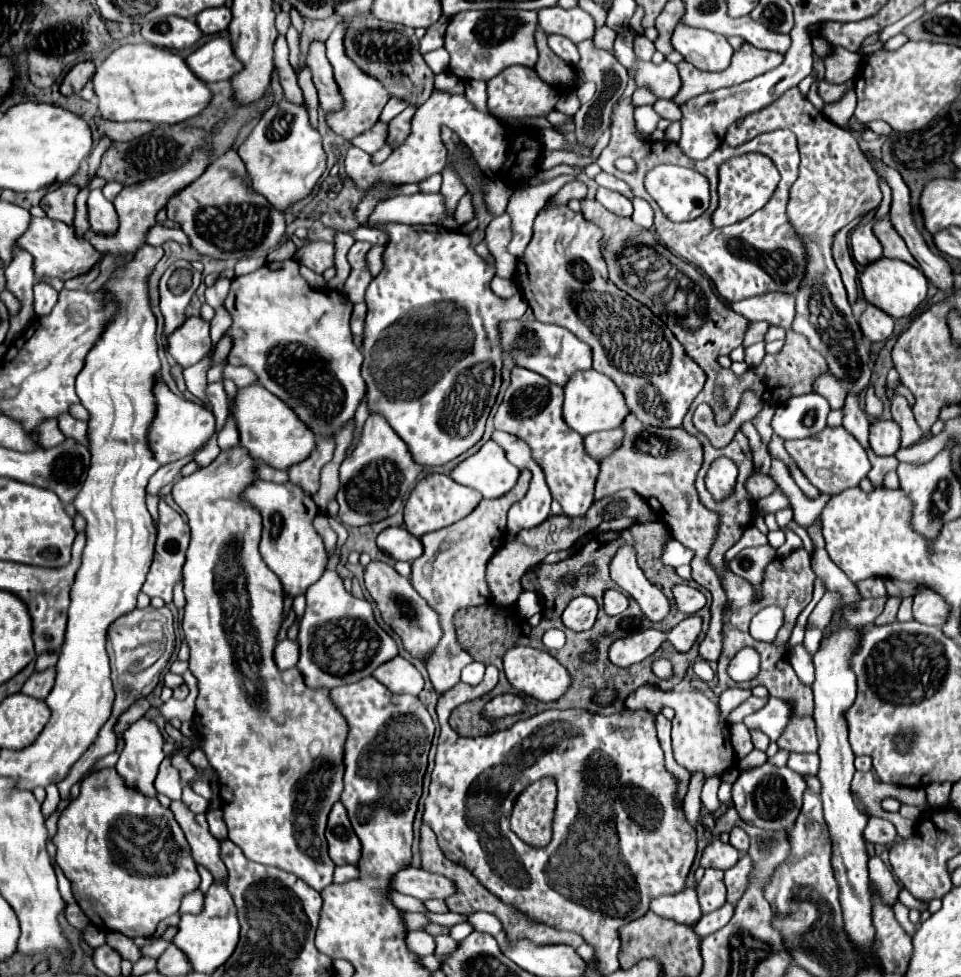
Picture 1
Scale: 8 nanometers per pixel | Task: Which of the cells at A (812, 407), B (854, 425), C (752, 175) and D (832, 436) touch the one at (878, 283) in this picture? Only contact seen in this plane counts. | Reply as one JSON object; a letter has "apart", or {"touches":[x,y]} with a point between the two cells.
{"A":"apart","B":"apart","C":"apart","D":"apart"}

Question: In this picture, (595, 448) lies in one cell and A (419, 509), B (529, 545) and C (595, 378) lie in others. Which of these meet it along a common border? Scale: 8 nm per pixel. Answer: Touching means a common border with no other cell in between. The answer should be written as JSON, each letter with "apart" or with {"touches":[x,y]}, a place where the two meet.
{"A":"apart","B":"apart","C":{"touches":[601,430]}}

